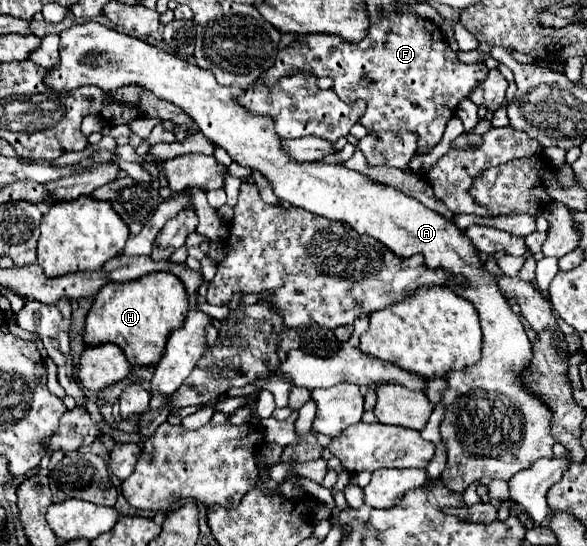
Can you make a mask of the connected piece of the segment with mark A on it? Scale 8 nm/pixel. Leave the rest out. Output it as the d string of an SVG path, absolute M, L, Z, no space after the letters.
M90 20L90 22L78 24L78 26L72 26L72 28L60 32L60 64L46 70L44 84L56 92L74 90L80 86L98 86L102 90L116 90L126 84L140 84L140 86L148 88L154 96L168 100L168 102L176 104L178 108L182 108L190 118L194 118L200 132L206 138L210 138L216 146L224 148L232 156L232 160L236 160L242 166L262 172L272 182L274 194L280 200L286 200L292 206L300 206L312 214L326 216L330 220L342 220L342 222L350 224L358 234L368 234L368 236L380 240L400 258L410 258L414 254L422 254L424 262L430 270L444 270L446 274L464 276L466 278L464 284L458 286L458 284L450 282L450 284L446 284L446 288L454 290L458 296L462 296L464 300L474 304L474 308L480 316L484 344L482 344L482 358L476 364L466 366L462 370L452 370L450 374L446 374L446 390L442 392L442 404L444 404L446 412L444 412L444 420L440 424L440 434L448 446L448 462L446 462L446 470L442 472L442 480L446 482L446 486L450 486L450 490L464 492L468 488L468 484L474 480L480 480L480 478L510 480L520 470L530 468L536 460L554 458L554 452L552 452L554 438L550 434L552 412L546 406L546 402L542 402L540 396L526 390L526 382L524 382L526 368L532 362L532 344L524 332L520 316L512 312L508 298L498 288L496 274L484 270L484 262L478 258L478 250L474 248L470 238L464 234L464 230L456 228L450 220L446 220L438 212L422 206L418 200L414 200L406 194L398 194L398 190L394 190L390 186L370 182L370 178L366 178L360 172L348 170L340 164L322 164L322 162L302 162L300 164L300 162L286 158L284 150L280 148L280 138L274 132L274 122L270 122L270 118L266 118L266 116L246 114L246 110L242 110L242 106L238 106L236 96L242 94L242 90L244 90L242 86L222 86L216 82L216 78L214 78L214 74L210 74L210 70L200 70L196 64L184 62L184 60L176 58L174 54L164 52L162 48L150 46L140 38L110 30L98 22Z

